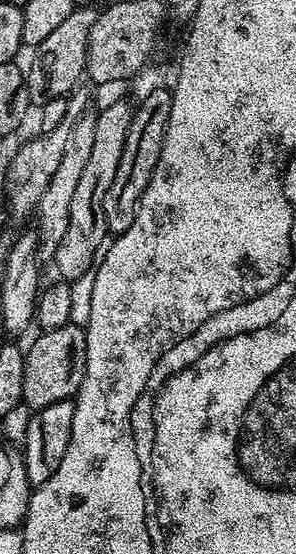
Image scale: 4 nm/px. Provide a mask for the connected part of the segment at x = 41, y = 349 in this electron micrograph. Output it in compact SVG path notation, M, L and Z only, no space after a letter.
M80 325L47 329L25 350L22 368L22 404L31 411L52 407L52 403L69 401L78 392L78 384L86 370L86 331Z

